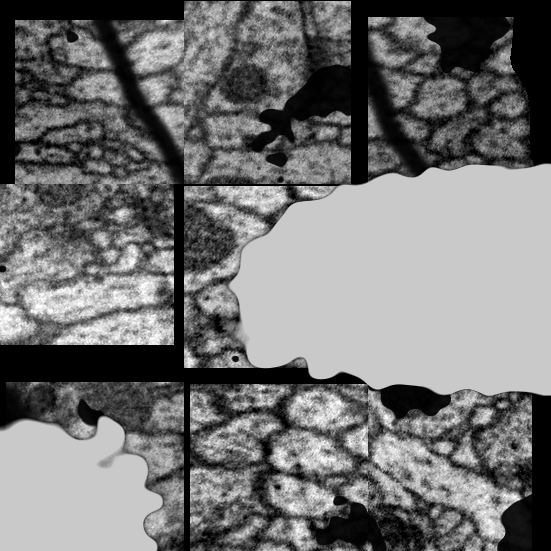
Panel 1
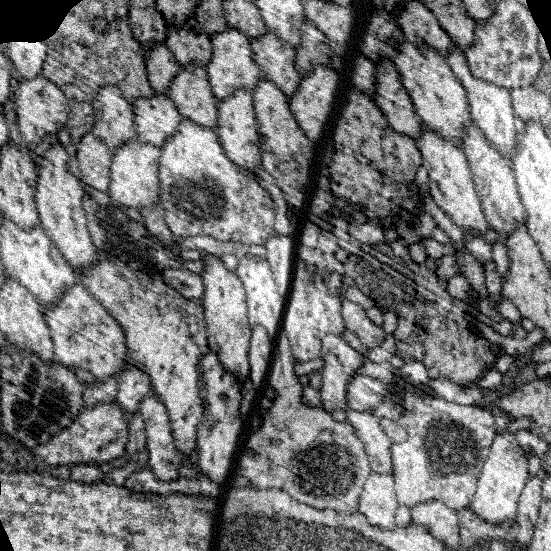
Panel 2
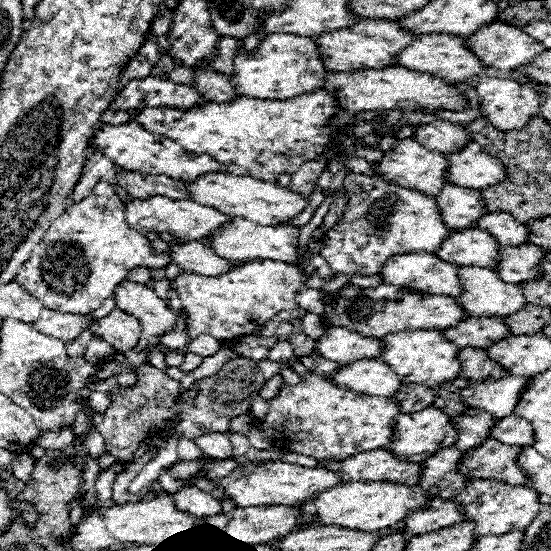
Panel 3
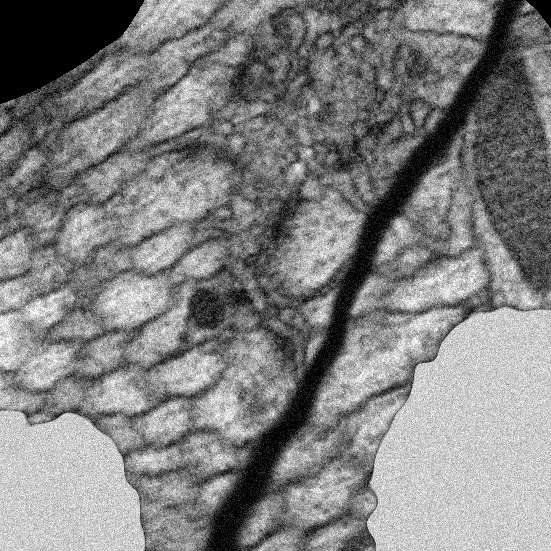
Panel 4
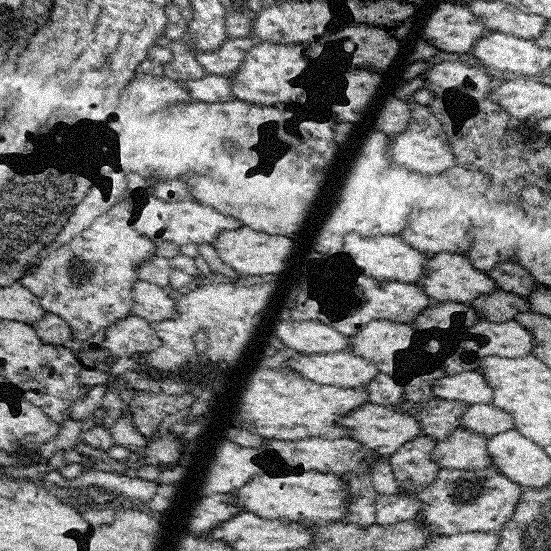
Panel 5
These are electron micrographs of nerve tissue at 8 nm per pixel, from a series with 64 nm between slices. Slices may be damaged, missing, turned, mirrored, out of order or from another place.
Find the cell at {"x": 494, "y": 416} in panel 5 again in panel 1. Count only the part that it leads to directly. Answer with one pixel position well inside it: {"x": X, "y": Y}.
{"x": 511, "y": 106}

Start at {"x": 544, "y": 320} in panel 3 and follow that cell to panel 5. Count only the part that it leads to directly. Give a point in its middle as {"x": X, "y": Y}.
{"x": 498, "y": 307}

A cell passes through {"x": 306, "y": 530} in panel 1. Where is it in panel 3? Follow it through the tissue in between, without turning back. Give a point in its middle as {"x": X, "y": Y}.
{"x": 443, "y": 138}

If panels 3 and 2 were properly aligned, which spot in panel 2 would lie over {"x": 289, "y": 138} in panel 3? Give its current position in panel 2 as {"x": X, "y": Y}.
{"x": 156, "y": 313}

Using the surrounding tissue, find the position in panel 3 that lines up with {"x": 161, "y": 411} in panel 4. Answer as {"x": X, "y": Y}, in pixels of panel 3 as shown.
{"x": 459, "y": 257}

